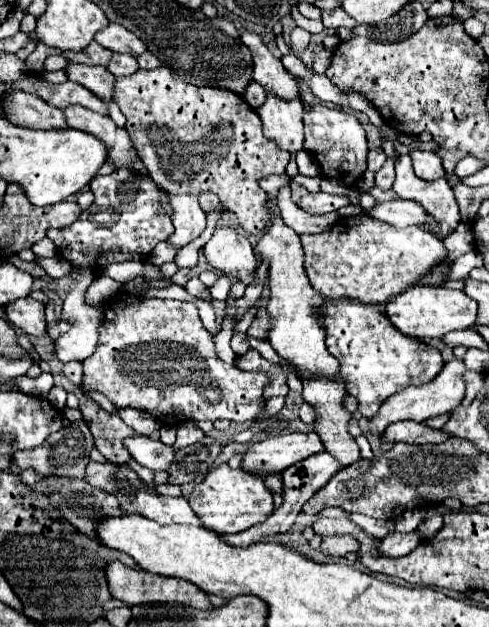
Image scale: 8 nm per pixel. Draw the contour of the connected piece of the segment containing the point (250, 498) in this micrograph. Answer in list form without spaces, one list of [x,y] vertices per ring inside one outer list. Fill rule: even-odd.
[[[221,465],[213,469],[201,483],[195,485],[189,497],[189,505],[201,519],[203,527],[225,535],[239,533],[255,523],[261,523],[261,519],[271,515],[273,511],[273,497],[259,475],[251,475],[243,469],[229,469],[227,465]]]

